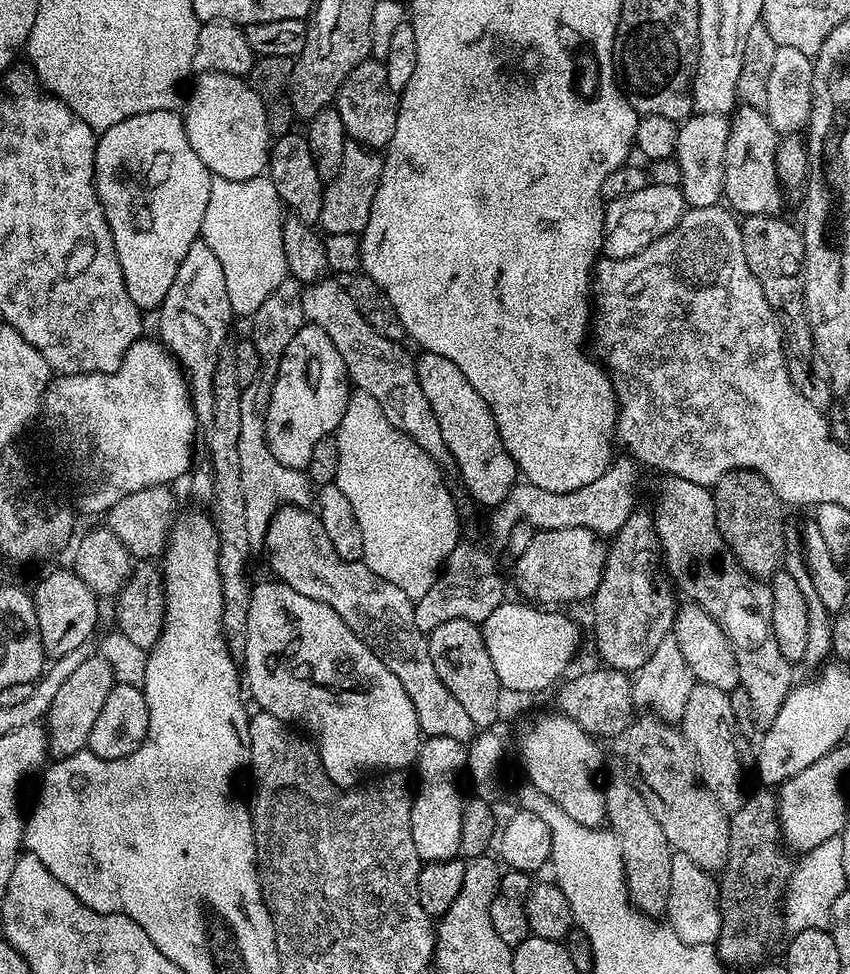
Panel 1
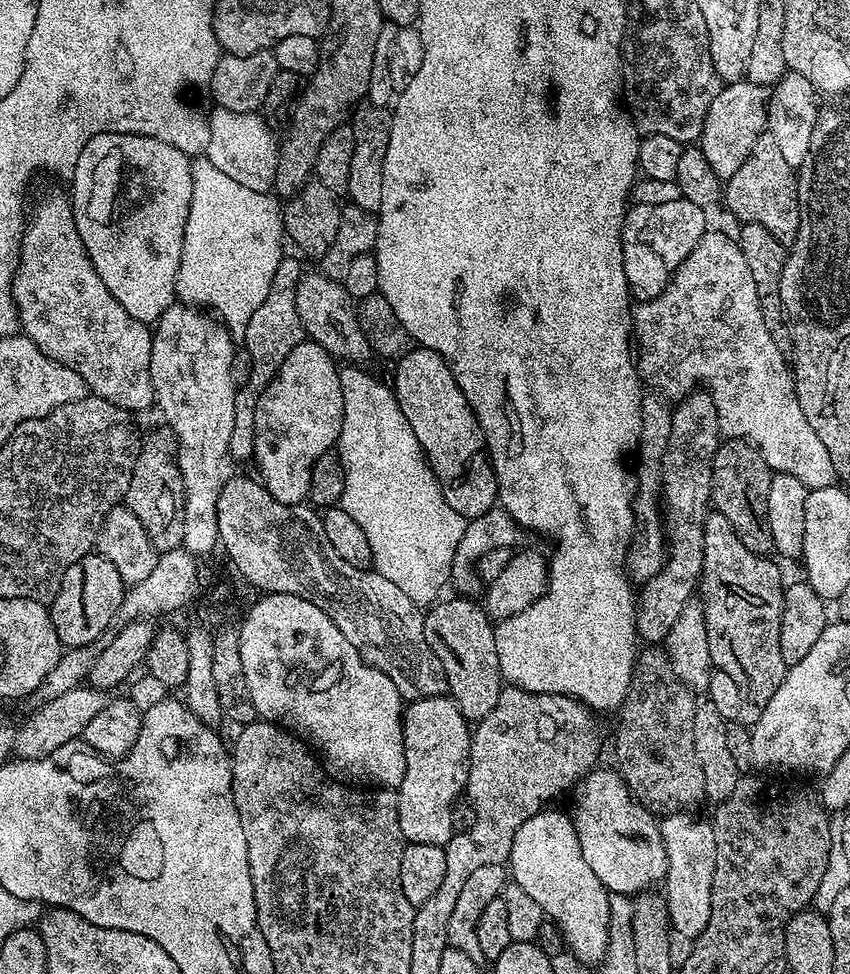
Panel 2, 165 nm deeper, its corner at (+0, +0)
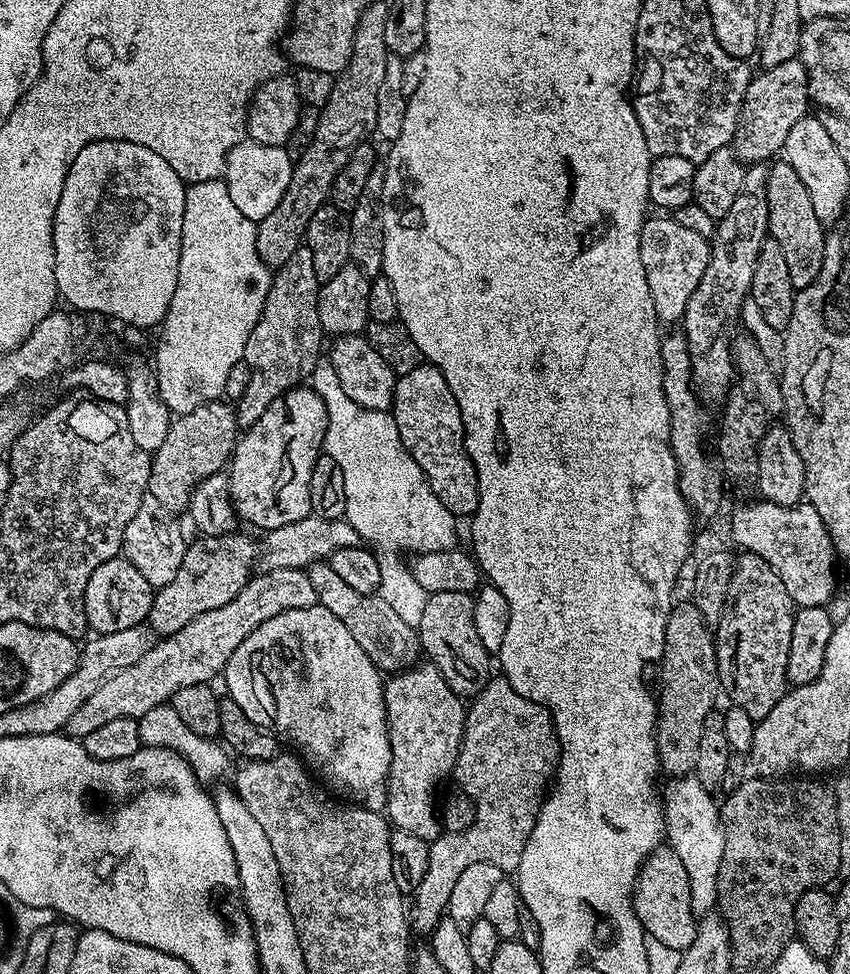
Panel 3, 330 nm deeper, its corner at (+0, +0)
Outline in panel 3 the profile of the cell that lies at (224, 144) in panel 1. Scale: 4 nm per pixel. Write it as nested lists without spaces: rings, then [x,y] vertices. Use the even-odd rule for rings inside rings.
[[[248,138],[236,145],[224,163],[223,179],[230,190],[230,199],[246,218],[260,221],[266,214],[274,211],[274,206],[282,202],[282,194],[286,194],[286,186],[290,186],[294,156],[288,153],[287,147],[264,146]]]

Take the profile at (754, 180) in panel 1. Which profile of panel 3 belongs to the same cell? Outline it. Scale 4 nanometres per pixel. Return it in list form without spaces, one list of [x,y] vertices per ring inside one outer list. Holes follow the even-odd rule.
[[[782,158],[777,159],[768,169],[766,202],[768,235],[774,242],[778,242],[778,246],[782,246],[782,255],[786,258],[786,267],[790,270],[793,289],[799,290],[810,286],[810,282],[818,278],[818,270],[822,270],[826,225],[818,218],[818,214],[814,214],[810,190],[806,190],[802,178],[798,178],[794,166],[790,166]]]

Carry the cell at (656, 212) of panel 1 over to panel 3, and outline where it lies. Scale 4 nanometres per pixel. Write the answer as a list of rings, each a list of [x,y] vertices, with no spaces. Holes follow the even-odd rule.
[[[656,214],[645,219],[640,235],[640,253],[642,254],[642,266],[646,266],[646,282],[650,286],[650,298],[654,302],[657,320],[665,325],[683,321],[684,311],[694,294],[698,290],[698,282],[702,282],[702,274],[706,274],[706,266],[710,255],[709,237],[695,233],[689,227],[680,226],[671,215]]]

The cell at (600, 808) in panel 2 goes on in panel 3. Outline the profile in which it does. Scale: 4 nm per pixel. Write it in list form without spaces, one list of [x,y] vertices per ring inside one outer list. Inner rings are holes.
[[[661,846],[647,857],[632,889],[632,905],[645,933],[664,946],[683,953],[694,942],[696,926],[690,906],[690,880],[686,878],[686,866],[673,848]]]

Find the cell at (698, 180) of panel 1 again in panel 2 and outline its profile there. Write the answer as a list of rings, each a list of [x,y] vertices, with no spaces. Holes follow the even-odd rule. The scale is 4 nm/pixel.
[[[745,78],[735,80],[733,84],[724,84],[718,98],[710,102],[698,146],[706,156],[706,162],[710,162],[710,170],[718,174],[721,182],[727,182],[738,171],[742,162],[746,162],[746,154],[750,154],[750,150],[754,148],[754,142],[765,135],[768,127],[769,95],[769,89]]]

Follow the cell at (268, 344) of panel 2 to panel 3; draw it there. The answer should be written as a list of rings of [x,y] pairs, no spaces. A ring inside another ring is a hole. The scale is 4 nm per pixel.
[[[301,246],[286,258],[280,268],[275,269],[270,294],[266,294],[266,306],[262,306],[262,314],[250,330],[250,338],[246,342],[244,361],[250,366],[250,386],[246,386],[246,394],[235,401],[236,421],[241,429],[248,429],[266,414],[266,406],[274,402],[289,388],[303,385],[309,379],[314,366],[322,358],[320,347],[326,344],[324,327],[318,322],[318,298],[321,281],[314,274],[314,254],[307,246]]]

